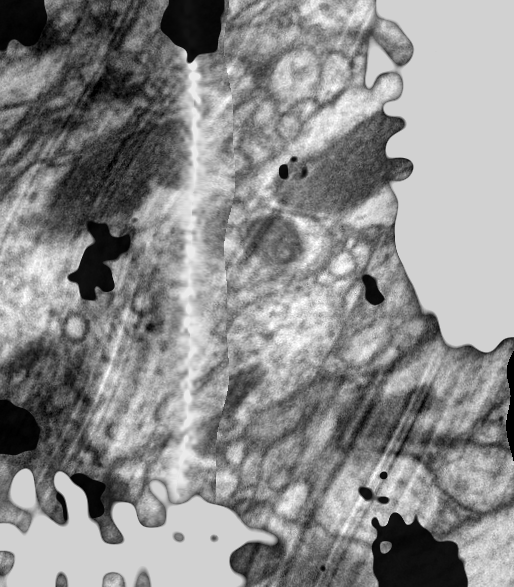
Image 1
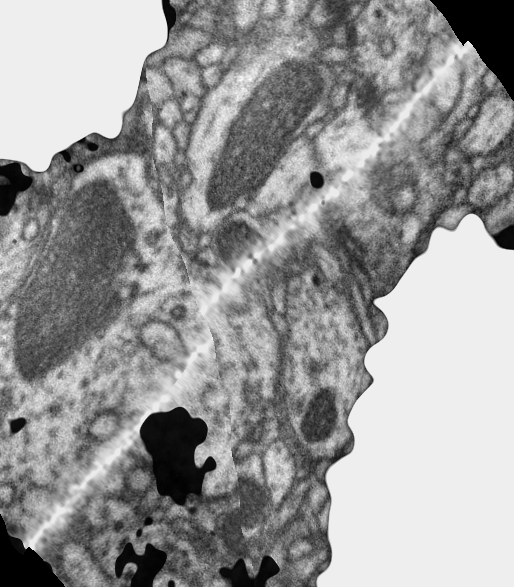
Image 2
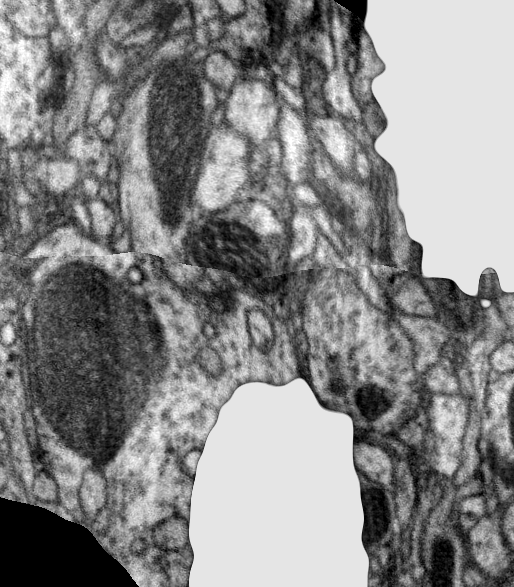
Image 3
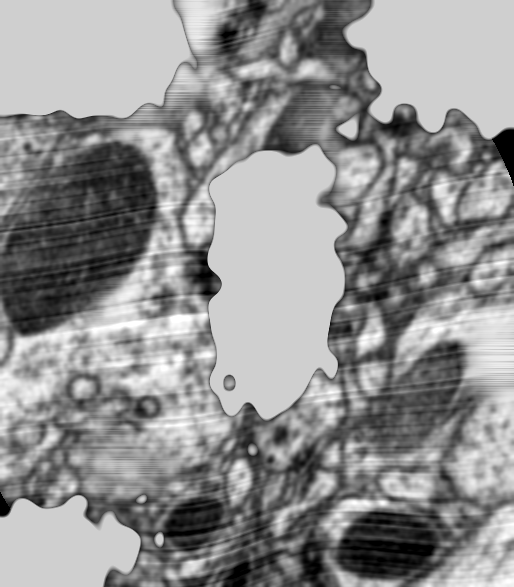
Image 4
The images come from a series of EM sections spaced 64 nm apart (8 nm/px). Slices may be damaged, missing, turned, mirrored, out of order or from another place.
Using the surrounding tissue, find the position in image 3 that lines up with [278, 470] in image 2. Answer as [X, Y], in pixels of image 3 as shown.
[374, 464]

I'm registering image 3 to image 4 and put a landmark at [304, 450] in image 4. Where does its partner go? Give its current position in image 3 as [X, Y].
[408, 392]

